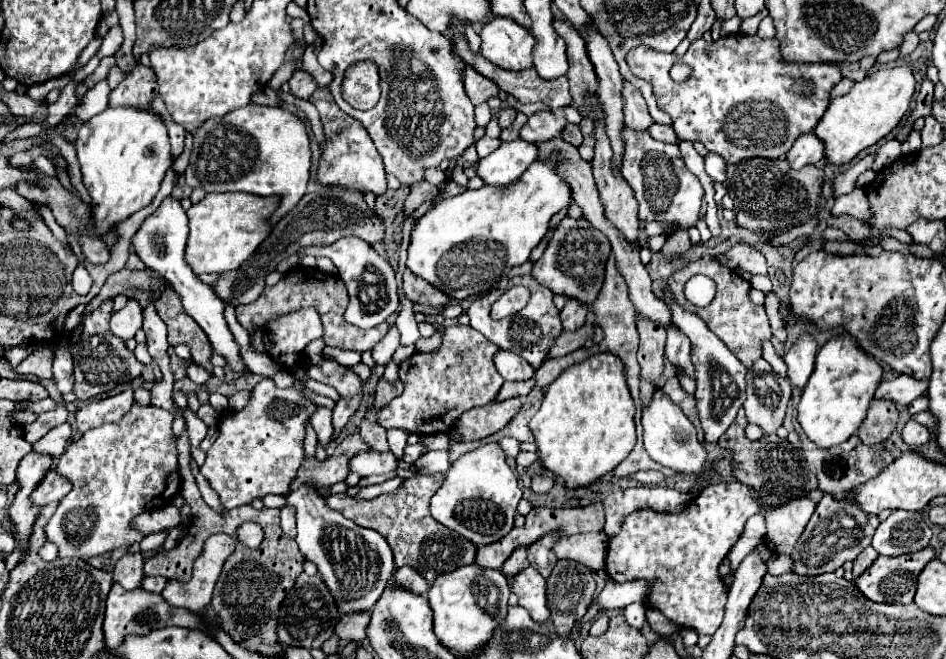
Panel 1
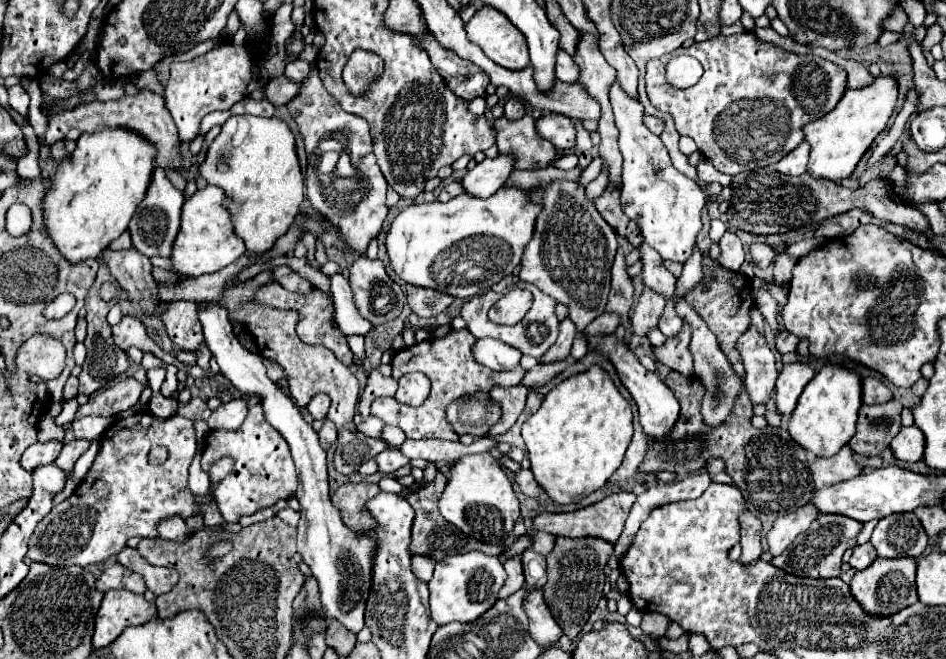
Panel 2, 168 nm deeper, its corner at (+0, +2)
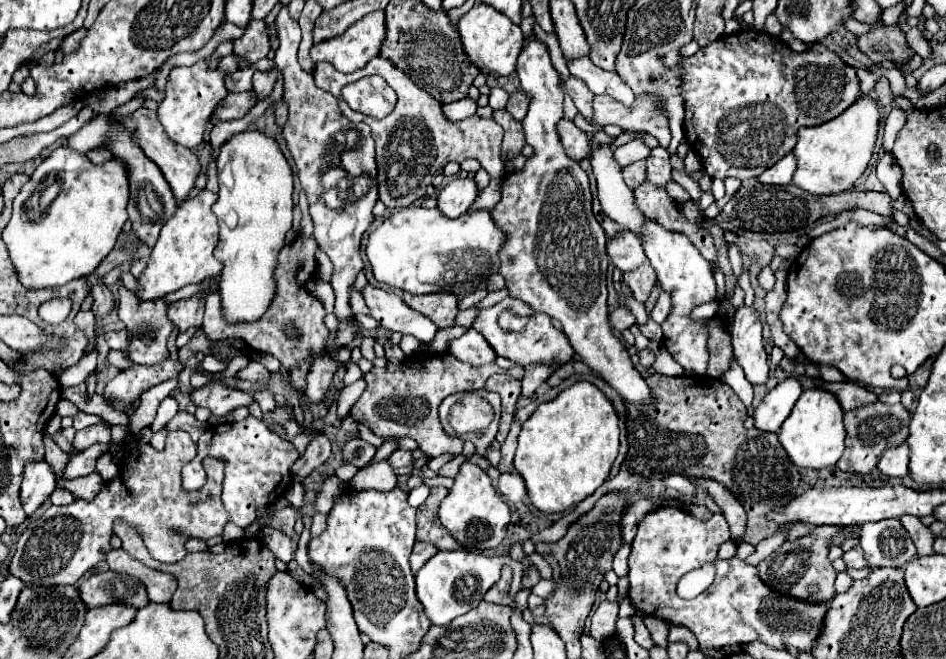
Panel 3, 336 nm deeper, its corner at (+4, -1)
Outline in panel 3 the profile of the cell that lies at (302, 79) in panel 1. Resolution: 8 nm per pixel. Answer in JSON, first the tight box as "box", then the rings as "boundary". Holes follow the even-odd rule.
{"box":[215,89,257,123],"boundary":[[[253,89],[243,93],[229,93],[225,101],[215,109],[215,123],[223,119],[241,119],[257,105],[257,95]]]}

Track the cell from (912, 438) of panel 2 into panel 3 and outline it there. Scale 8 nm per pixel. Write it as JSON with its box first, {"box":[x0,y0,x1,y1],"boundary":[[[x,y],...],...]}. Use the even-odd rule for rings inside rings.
{"box":[877,441,909,477],"boundary":[[[905,441],[897,447],[889,447],[877,463],[877,469],[887,477],[905,477],[909,471],[909,443]]]}

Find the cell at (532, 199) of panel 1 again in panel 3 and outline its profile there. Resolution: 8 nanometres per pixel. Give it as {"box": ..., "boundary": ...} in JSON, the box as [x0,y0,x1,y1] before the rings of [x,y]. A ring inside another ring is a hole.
{"box":[367,177,507,297],"boundary":[[[457,177],[441,189],[437,207],[449,217],[461,217],[449,219],[437,207],[425,209],[421,205],[409,205],[387,217],[369,235],[367,243],[367,257],[373,265],[375,279],[415,295],[453,293],[463,297],[485,287],[489,275],[499,271],[499,253],[507,243],[507,235],[497,227],[491,211],[467,211],[477,195],[479,187],[473,177]]]}

